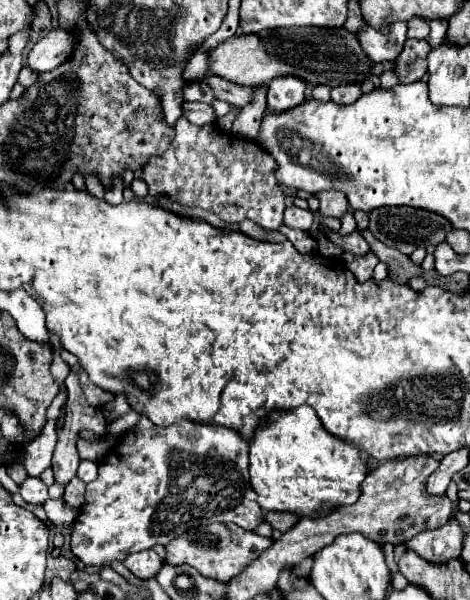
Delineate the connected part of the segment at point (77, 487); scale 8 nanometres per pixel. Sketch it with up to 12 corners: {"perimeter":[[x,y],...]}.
{"perimeter":[[75,476],[64,493],[68,507],[84,503],[86,484]]}

